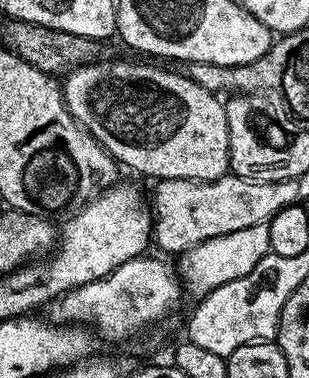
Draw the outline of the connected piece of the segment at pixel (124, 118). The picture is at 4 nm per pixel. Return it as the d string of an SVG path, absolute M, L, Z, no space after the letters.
M140 58L132 59L136 60L95 60L93 64L67 73L62 87L70 114L74 114L76 121L116 159L117 165L124 167L125 164L144 176L153 176L153 181L217 180L229 175L230 130L226 122L225 101L215 92L202 90L202 86L186 78L183 71L171 72L168 69L171 67Z

